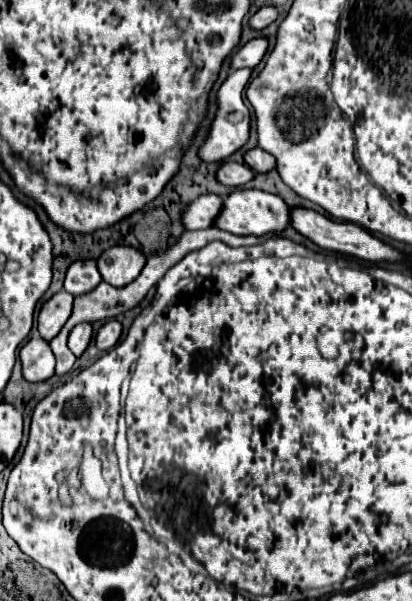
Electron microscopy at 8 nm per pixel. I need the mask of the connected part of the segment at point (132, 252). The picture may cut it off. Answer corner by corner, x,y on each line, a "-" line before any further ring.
112,246
98,258
98,270
104,282
112,286
126,286
138,278
146,264
146,256
132,246

